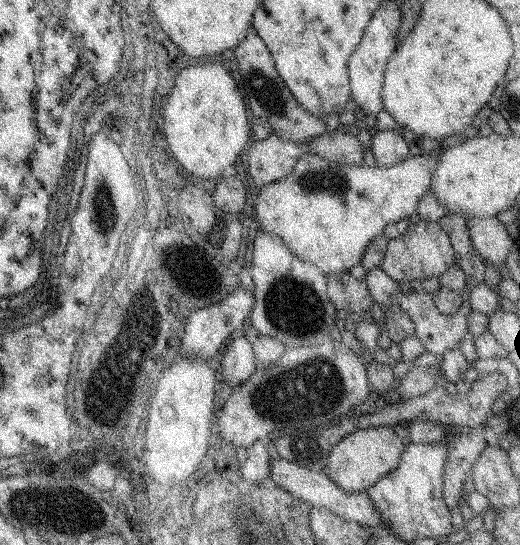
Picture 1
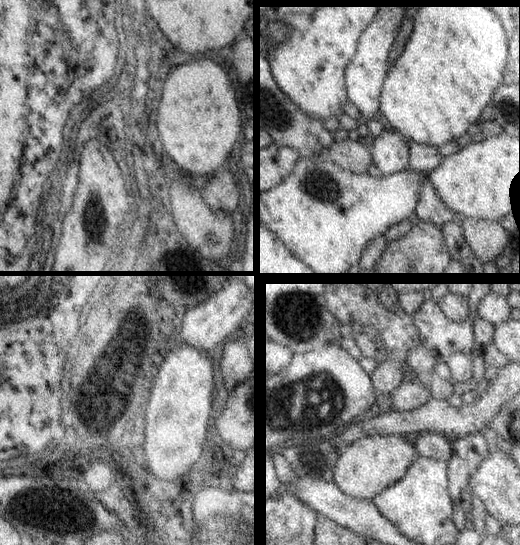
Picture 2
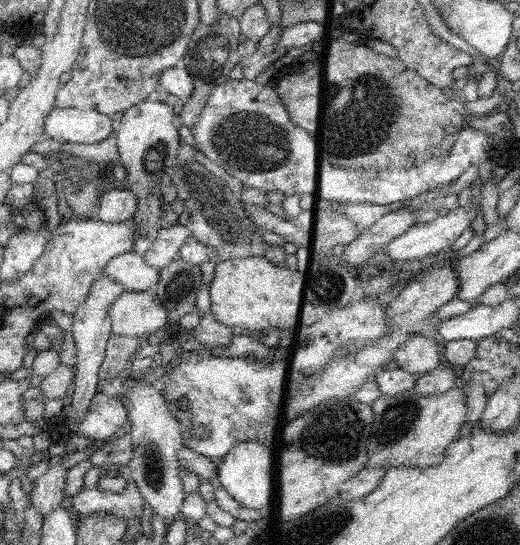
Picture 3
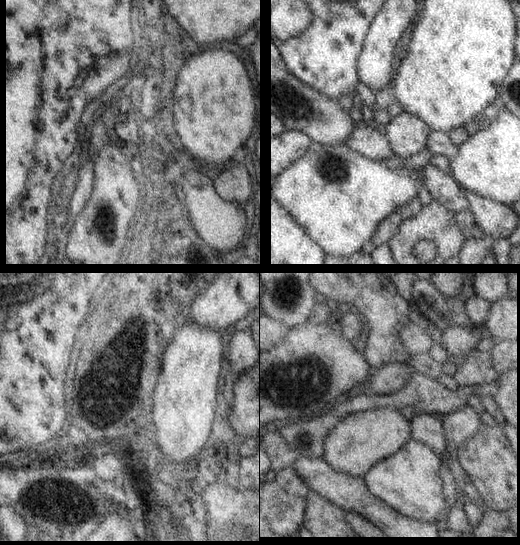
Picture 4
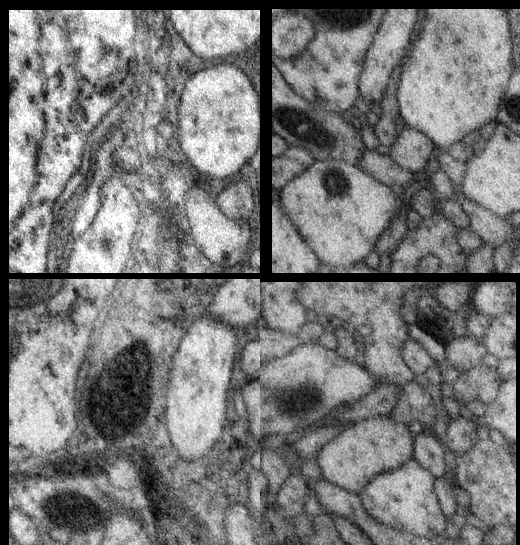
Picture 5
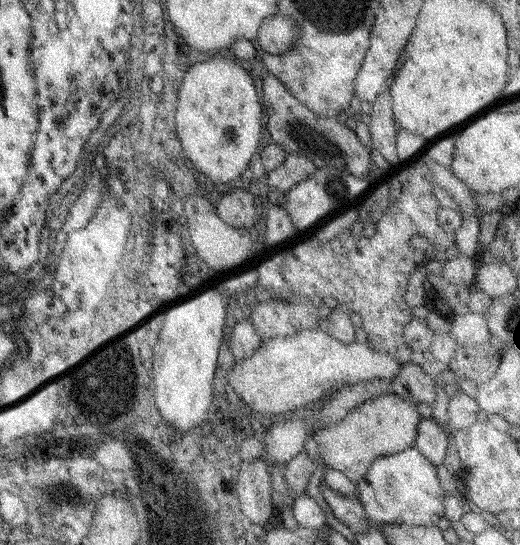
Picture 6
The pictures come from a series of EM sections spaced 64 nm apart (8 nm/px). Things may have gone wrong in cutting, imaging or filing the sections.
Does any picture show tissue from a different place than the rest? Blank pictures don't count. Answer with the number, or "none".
3

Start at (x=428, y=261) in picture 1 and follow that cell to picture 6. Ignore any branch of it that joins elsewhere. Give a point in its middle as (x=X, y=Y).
(x=370, y=276)

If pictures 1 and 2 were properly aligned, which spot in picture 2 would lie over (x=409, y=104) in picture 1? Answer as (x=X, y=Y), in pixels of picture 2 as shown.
(x=407, y=110)

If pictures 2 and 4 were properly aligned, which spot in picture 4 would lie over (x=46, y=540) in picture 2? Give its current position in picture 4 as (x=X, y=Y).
(x=51, y=532)

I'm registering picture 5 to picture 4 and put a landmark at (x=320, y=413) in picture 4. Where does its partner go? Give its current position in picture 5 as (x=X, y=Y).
(x=318, y=431)

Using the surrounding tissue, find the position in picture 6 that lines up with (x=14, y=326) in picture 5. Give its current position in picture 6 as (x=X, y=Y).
(x=10, y=328)

